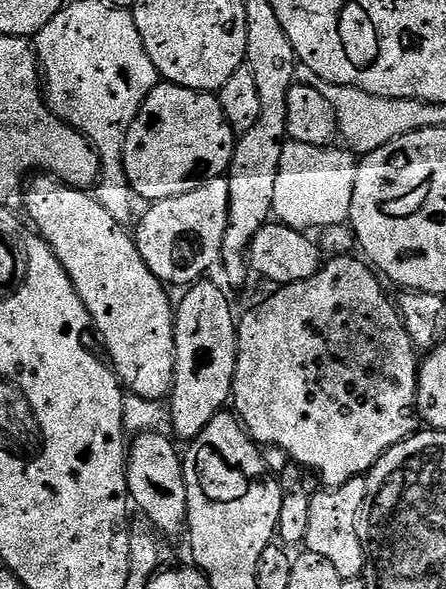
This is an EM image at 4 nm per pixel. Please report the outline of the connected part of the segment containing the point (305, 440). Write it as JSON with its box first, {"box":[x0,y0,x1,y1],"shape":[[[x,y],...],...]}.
{"box":[232,255,420,487],"shape":[[[351,255],[349,257],[336,257],[331,256],[329,260],[323,264],[322,268],[316,271],[316,275],[312,275],[312,279],[304,279],[300,283],[292,283],[291,285],[284,285],[275,288],[274,294],[271,295],[267,301],[262,301],[259,303],[255,309],[250,309],[246,314],[241,314],[240,320],[237,322],[238,327],[238,362],[236,363],[236,375],[234,376],[234,392],[232,394],[232,409],[236,414],[239,421],[242,422],[246,427],[247,433],[254,438],[255,442],[259,446],[265,447],[268,445],[275,445],[280,447],[283,451],[290,456],[291,462],[295,466],[303,465],[306,469],[311,469],[312,472],[318,473],[318,477],[323,482],[321,483],[326,487],[333,487],[336,485],[343,485],[352,480],[353,477],[360,477],[369,473],[370,469],[376,462],[386,454],[391,447],[396,443],[400,443],[404,438],[409,437],[411,433],[415,432],[416,425],[416,406],[418,404],[418,367],[420,364],[420,353],[419,350],[415,349],[412,339],[408,335],[408,331],[404,323],[402,322],[402,317],[398,314],[398,306],[393,300],[390,301],[386,298],[386,293],[382,290],[383,282],[380,280],[379,274],[375,272],[373,268],[365,260],[359,259],[357,261],[357,256]]]}

